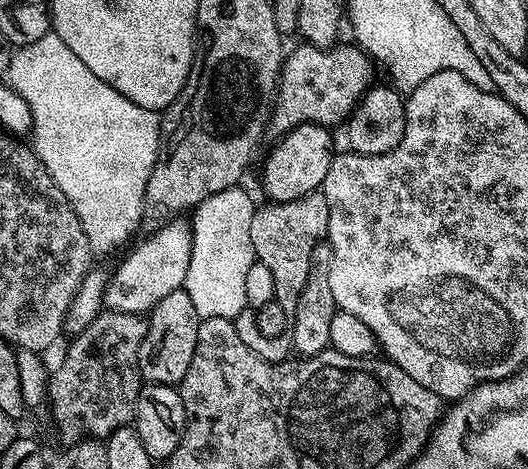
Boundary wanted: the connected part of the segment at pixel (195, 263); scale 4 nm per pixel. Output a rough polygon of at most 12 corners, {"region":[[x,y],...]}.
{"region":[[240,186],[193,209],[185,289],[199,319],[245,309],[256,202]]}

